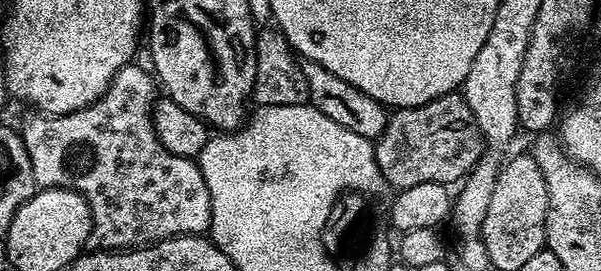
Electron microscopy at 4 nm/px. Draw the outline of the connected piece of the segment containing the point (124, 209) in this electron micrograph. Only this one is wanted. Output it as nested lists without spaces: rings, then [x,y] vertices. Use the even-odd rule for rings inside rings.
[[[138,63],[121,67],[107,90],[89,107],[72,113],[27,117],[23,121],[23,129],[21,128],[36,186],[39,189],[71,189],[80,193],[89,203],[89,245],[95,251],[126,251],[153,245],[156,241],[164,241],[170,237],[203,235],[211,228],[209,187],[205,187],[205,175],[201,175],[198,160],[173,155],[173,151],[166,149],[161,139],[157,139],[153,123],[157,81],[144,69]]]

